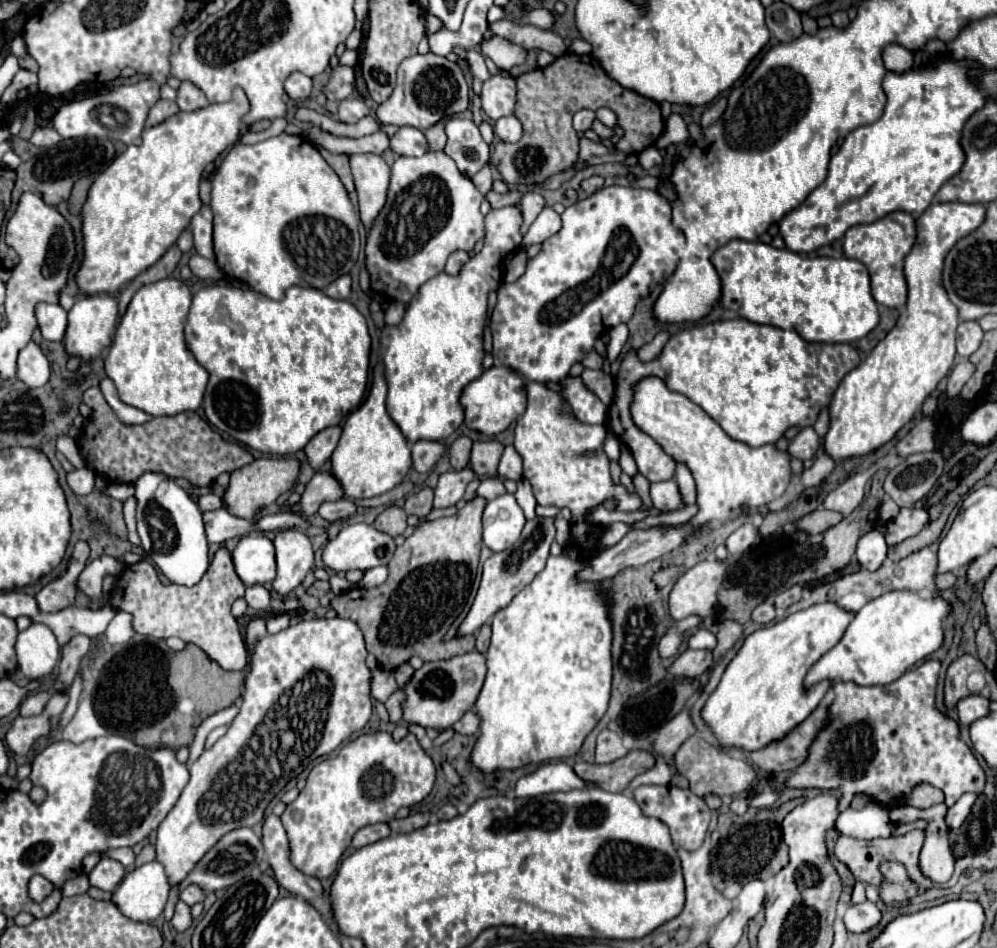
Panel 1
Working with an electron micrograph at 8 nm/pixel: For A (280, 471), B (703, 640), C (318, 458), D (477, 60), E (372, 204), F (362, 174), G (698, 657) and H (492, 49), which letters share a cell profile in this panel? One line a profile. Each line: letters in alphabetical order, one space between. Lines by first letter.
A
B
C
D
E F
G
H

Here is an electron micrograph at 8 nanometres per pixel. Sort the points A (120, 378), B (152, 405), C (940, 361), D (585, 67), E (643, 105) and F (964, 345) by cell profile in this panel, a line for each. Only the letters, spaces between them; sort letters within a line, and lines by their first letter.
A B
C
D E
F

